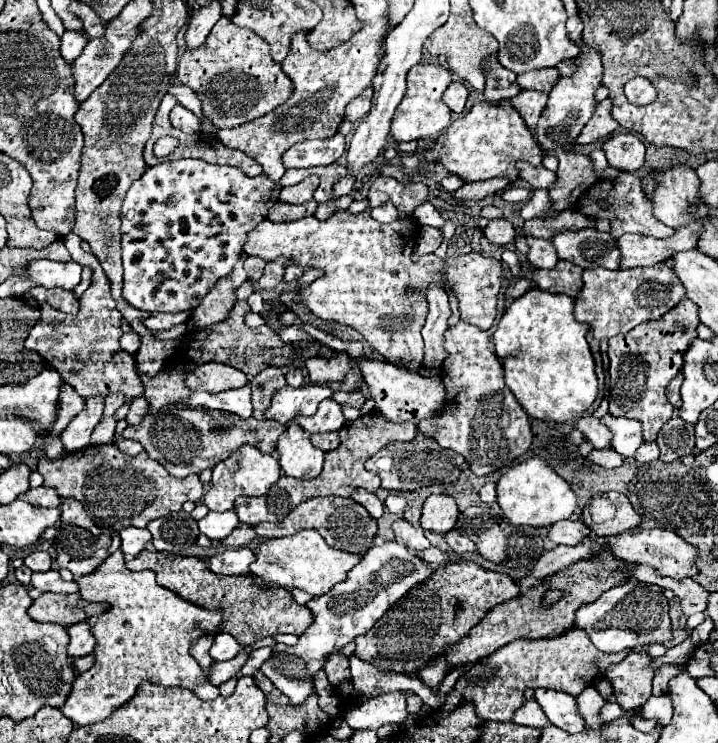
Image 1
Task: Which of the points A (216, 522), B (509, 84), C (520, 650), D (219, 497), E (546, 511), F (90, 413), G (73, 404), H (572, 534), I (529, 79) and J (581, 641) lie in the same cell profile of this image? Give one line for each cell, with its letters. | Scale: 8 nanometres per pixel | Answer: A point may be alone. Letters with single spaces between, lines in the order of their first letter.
A
B
C J
D
E
F
G
H
I

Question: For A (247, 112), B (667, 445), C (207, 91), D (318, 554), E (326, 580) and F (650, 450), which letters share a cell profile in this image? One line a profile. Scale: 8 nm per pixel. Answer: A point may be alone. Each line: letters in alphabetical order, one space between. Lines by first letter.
A C
B
D E
F

